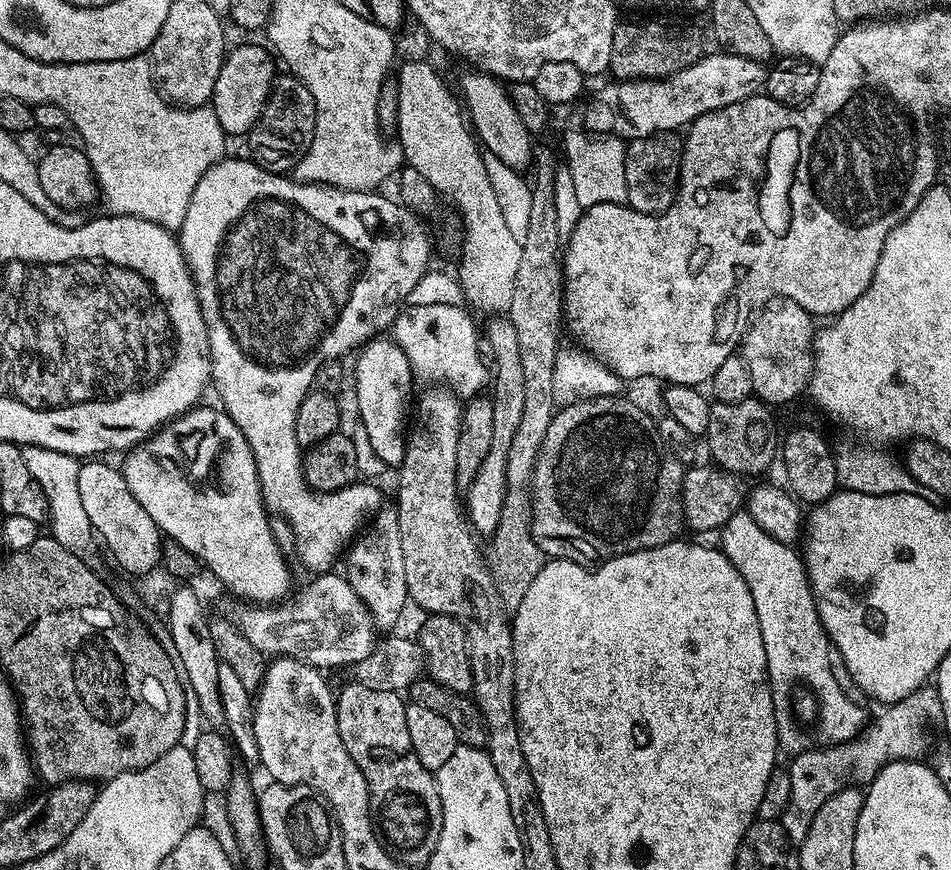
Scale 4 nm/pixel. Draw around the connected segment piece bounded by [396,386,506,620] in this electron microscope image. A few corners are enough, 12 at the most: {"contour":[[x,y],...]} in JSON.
{"contour":[[432,386],[398,468],[411,603],[505,615],[457,483],[462,400]]}

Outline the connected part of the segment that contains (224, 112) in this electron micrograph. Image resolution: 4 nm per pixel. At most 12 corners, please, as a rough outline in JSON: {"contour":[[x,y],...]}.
{"contour":[[267,47],[225,55],[210,107],[225,137],[247,137],[276,83]]}

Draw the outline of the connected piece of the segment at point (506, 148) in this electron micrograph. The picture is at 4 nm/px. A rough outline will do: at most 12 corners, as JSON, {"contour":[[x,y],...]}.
{"contour":[[486,72],[460,80],[475,138],[508,167],[533,163],[534,136],[508,88]]}

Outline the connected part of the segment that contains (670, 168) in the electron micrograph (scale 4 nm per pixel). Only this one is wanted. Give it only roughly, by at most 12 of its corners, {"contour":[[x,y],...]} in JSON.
{"contour":[[677,133],[629,141],[627,205],[660,215],[679,191]]}

